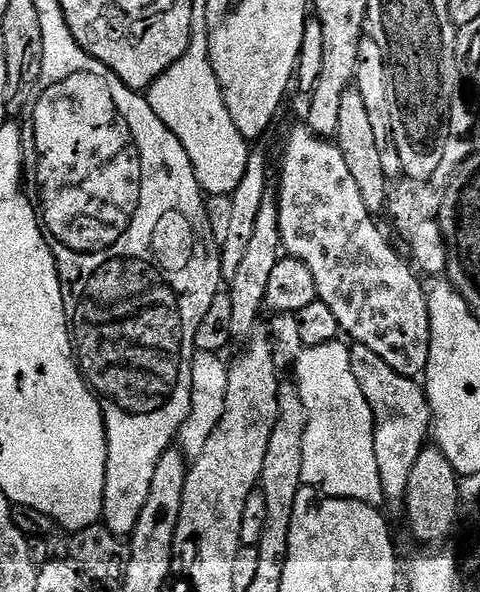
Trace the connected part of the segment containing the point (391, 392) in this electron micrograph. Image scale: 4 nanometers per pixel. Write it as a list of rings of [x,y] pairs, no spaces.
[[[363,343],[350,347],[352,373],[360,381],[360,389],[372,409],[374,418],[374,440],[376,441],[376,465],[380,465],[380,485],[383,500],[390,502],[391,516],[402,515],[406,509],[408,477],[416,465],[416,457],[428,446],[432,435],[432,416],[430,403],[421,382],[411,376],[396,373],[384,357],[372,353]]]

